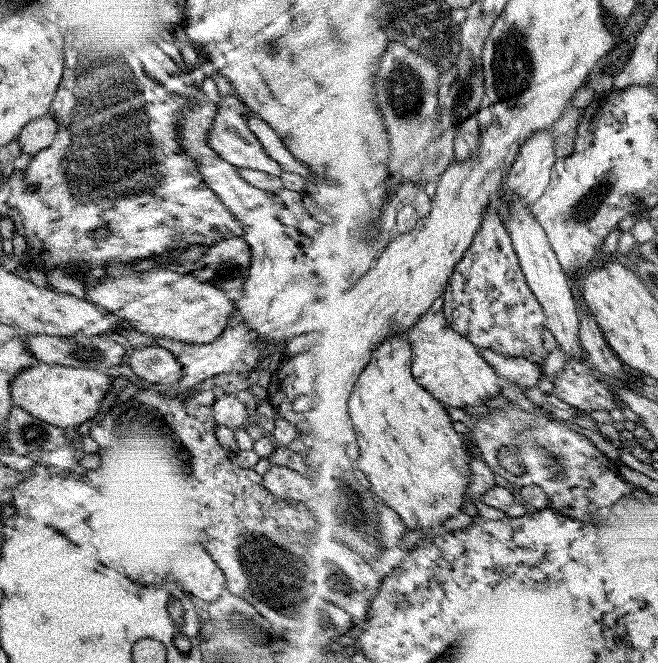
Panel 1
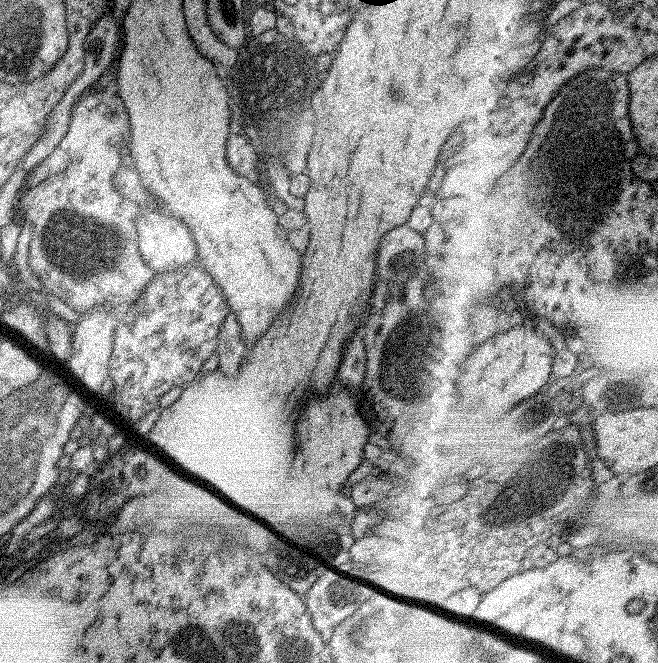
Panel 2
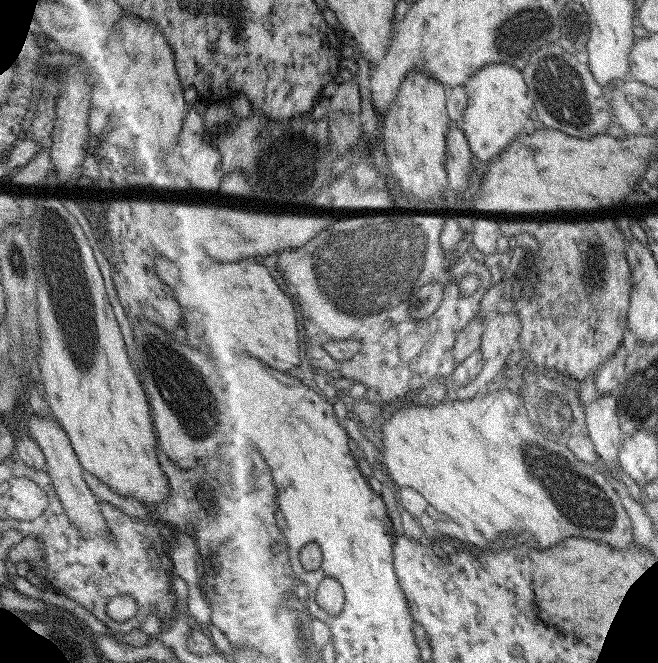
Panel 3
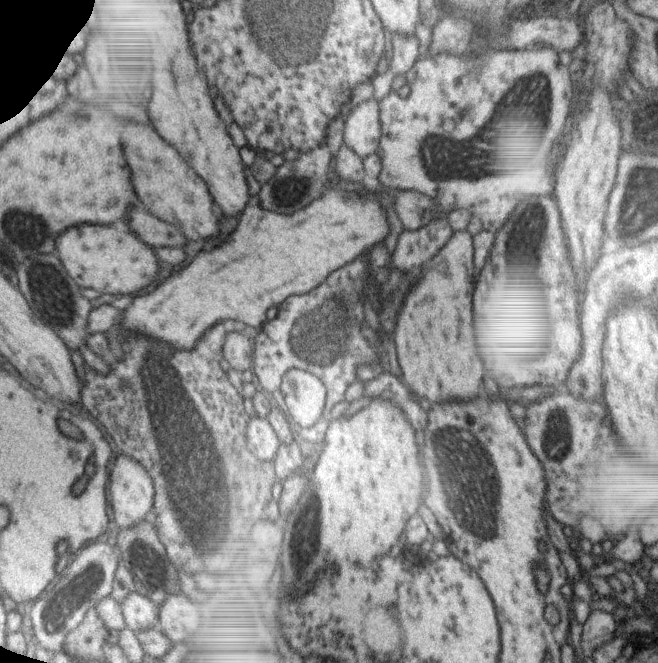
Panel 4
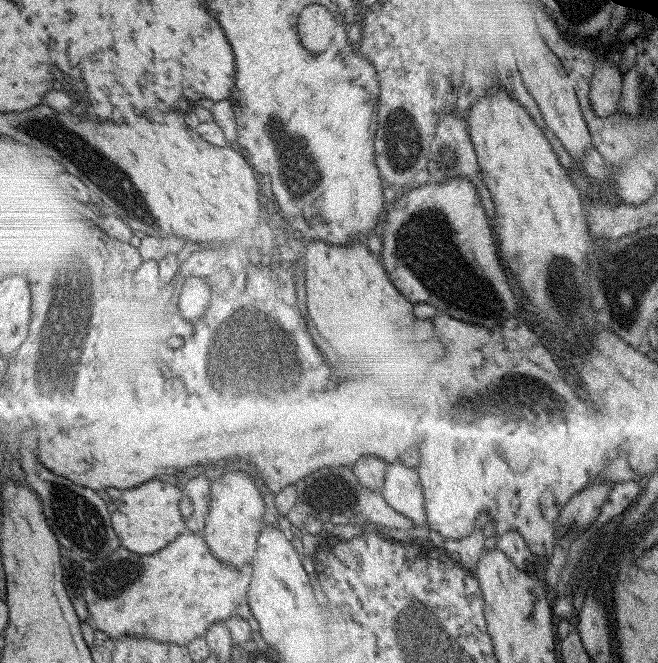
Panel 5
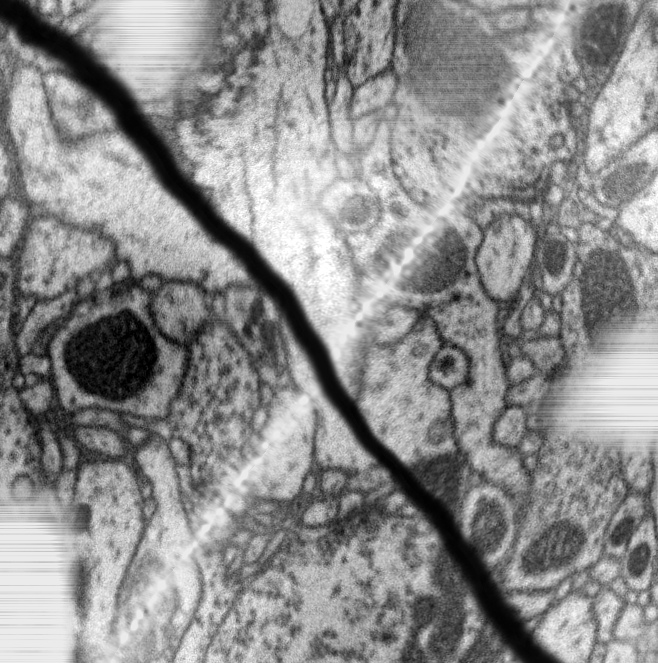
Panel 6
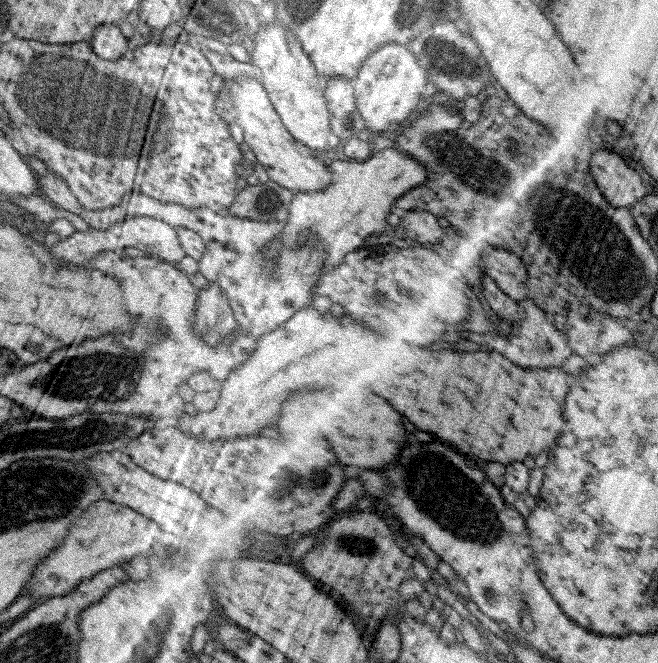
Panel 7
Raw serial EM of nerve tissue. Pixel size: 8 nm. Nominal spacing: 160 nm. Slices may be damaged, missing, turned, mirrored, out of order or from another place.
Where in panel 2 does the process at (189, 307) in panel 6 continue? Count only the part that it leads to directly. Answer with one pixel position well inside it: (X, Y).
(166, 244)

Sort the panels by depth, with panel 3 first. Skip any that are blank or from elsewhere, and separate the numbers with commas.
3, 5, 4, 7, 1, 2, 6

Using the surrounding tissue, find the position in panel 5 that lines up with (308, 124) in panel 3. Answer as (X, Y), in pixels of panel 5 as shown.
(338, 510)

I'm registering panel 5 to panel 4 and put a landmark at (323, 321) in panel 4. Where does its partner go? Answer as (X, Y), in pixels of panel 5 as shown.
(250, 365)

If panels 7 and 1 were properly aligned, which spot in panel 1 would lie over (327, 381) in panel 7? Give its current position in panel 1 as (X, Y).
(386, 333)

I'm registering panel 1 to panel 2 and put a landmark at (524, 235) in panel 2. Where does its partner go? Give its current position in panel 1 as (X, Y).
(151, 211)

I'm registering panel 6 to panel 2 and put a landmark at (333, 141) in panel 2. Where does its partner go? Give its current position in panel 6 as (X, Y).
(216, 155)

